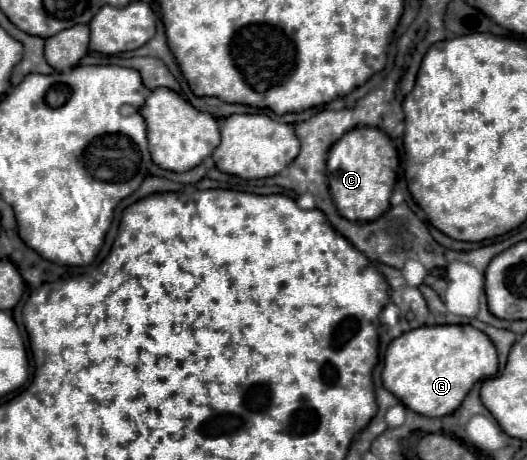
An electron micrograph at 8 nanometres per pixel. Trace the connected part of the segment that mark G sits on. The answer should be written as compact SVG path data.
M432 325L394 339L384 355L382 383L408 409L426 417L444 417L460 407L476 381L498 373L492 341L472 325Z

